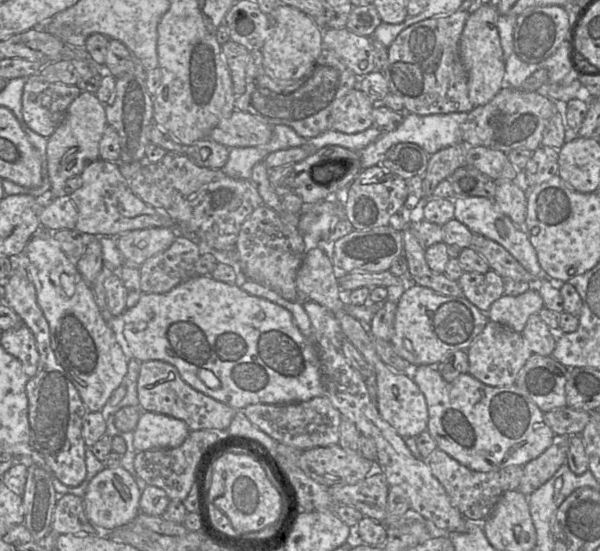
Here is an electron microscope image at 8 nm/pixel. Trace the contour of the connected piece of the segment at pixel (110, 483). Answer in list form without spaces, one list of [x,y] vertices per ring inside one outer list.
[[[122,466],[108,468],[94,476],[83,496],[86,517],[102,529],[114,529],[132,521],[140,512],[141,491],[134,478]]]

